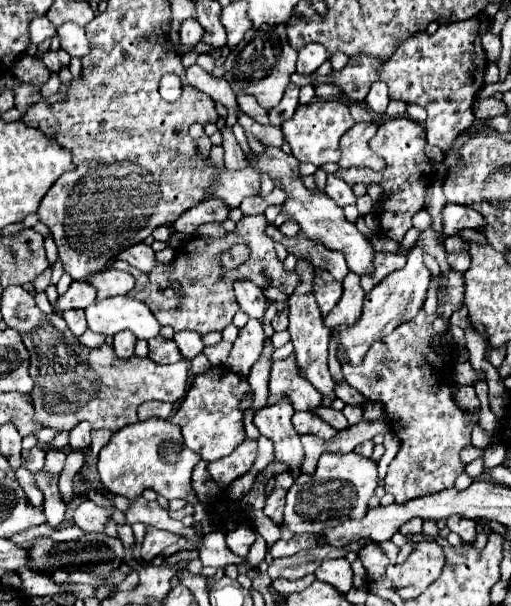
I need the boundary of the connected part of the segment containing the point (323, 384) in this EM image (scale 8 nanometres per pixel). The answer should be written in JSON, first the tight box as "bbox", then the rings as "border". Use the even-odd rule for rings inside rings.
{"bbox":[289,260,335,396],"border":[[[297,260],[297,274],[301,278],[297,290],[289,296],[289,306],[291,306],[291,314],[289,314],[289,334],[291,334],[291,342],[295,346],[297,352],[297,362],[301,366],[301,372],[305,374],[305,378],[323,394],[327,396],[329,392],[333,392],[335,388],[335,380],[331,378],[329,372],[329,364],[327,364],[327,356],[329,356],[329,328],[323,324],[323,316],[317,308],[313,290],[311,290],[311,282],[313,282],[313,266],[305,260]]]}

